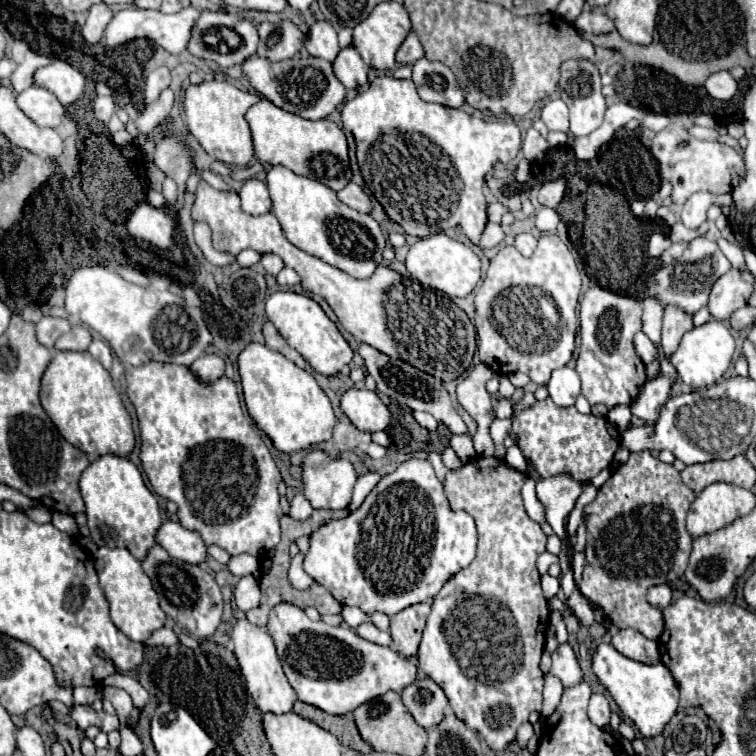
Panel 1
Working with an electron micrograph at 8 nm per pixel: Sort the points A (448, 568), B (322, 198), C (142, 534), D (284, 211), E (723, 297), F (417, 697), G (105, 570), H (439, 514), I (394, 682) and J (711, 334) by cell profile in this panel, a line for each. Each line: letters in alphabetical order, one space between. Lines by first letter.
A H
B D
C
E
F
G
I
J

